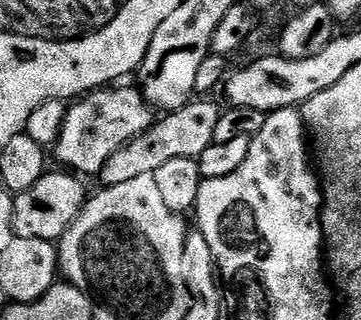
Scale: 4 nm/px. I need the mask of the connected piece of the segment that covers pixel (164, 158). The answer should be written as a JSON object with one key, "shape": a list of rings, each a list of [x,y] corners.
{"shape":[[[192,100],[184,108],[171,110],[163,120],[155,121],[154,125],[145,130],[136,140],[132,140],[108,164],[102,169],[100,175],[103,187],[124,184],[127,180],[136,180],[136,176],[148,176],[156,173],[168,160],[180,160],[181,158],[193,158],[198,160],[205,149],[214,144],[216,132],[216,120],[220,120],[222,110],[212,100]]]}

